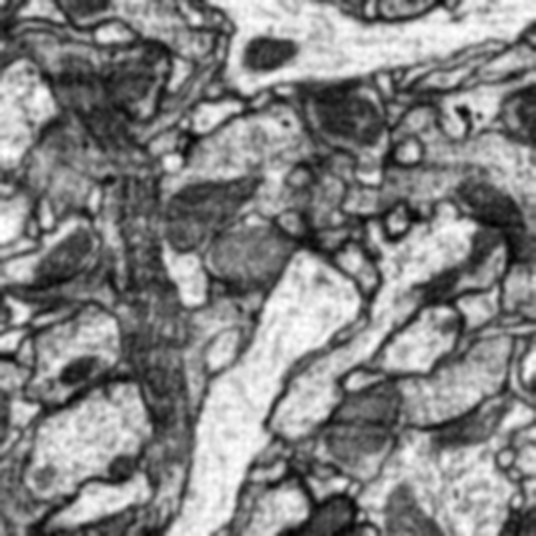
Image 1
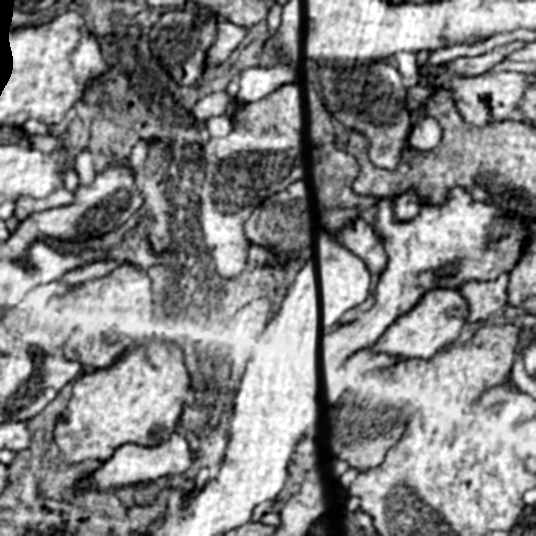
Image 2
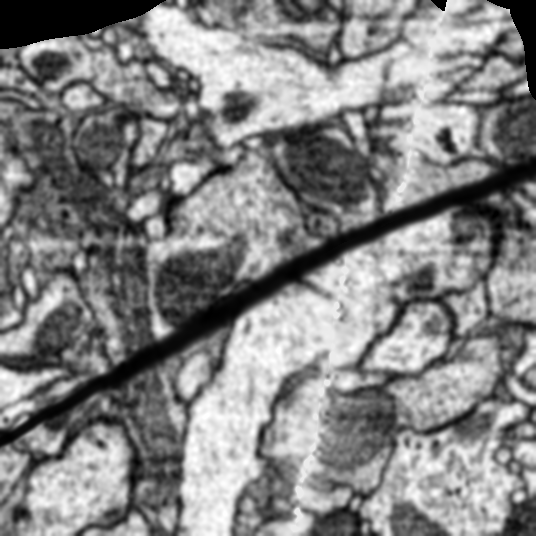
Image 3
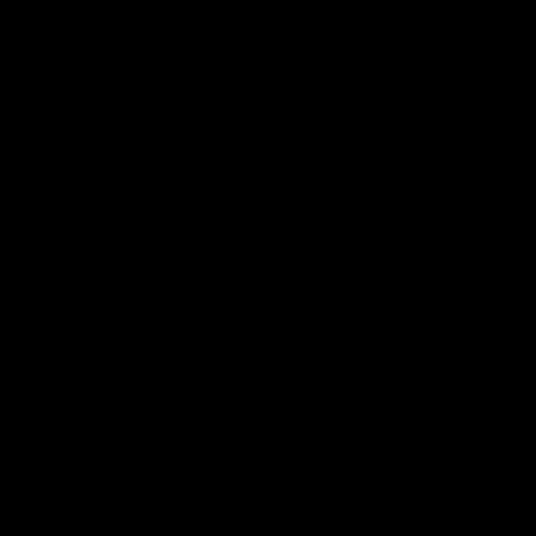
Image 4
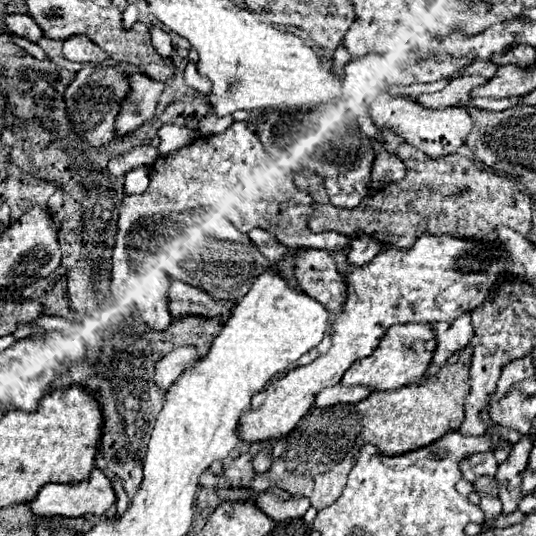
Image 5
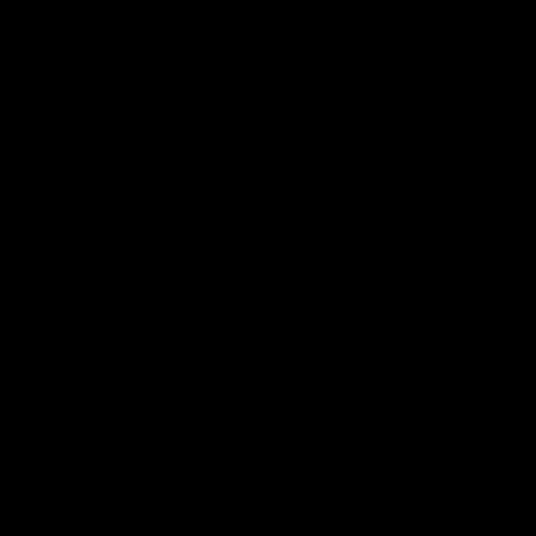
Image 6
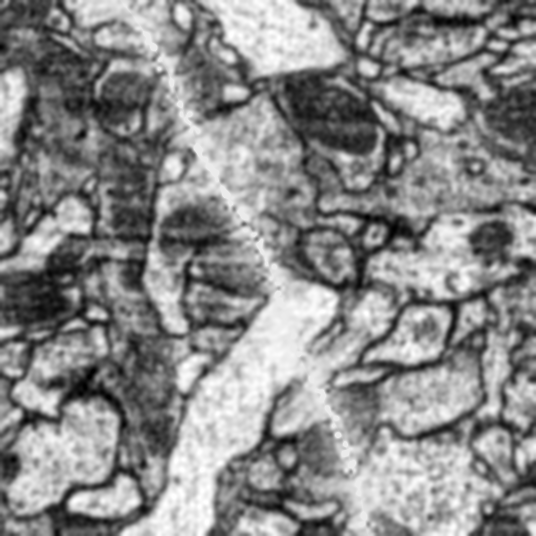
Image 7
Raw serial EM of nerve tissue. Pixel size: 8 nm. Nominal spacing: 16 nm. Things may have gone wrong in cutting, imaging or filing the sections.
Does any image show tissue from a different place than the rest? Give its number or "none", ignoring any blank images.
none

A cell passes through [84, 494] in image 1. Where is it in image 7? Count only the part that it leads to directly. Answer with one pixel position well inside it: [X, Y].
[114, 501]

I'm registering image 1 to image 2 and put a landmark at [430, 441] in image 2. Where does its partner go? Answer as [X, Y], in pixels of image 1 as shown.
[419, 453]

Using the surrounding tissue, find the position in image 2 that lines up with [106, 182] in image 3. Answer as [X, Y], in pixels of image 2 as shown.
[175, 79]

